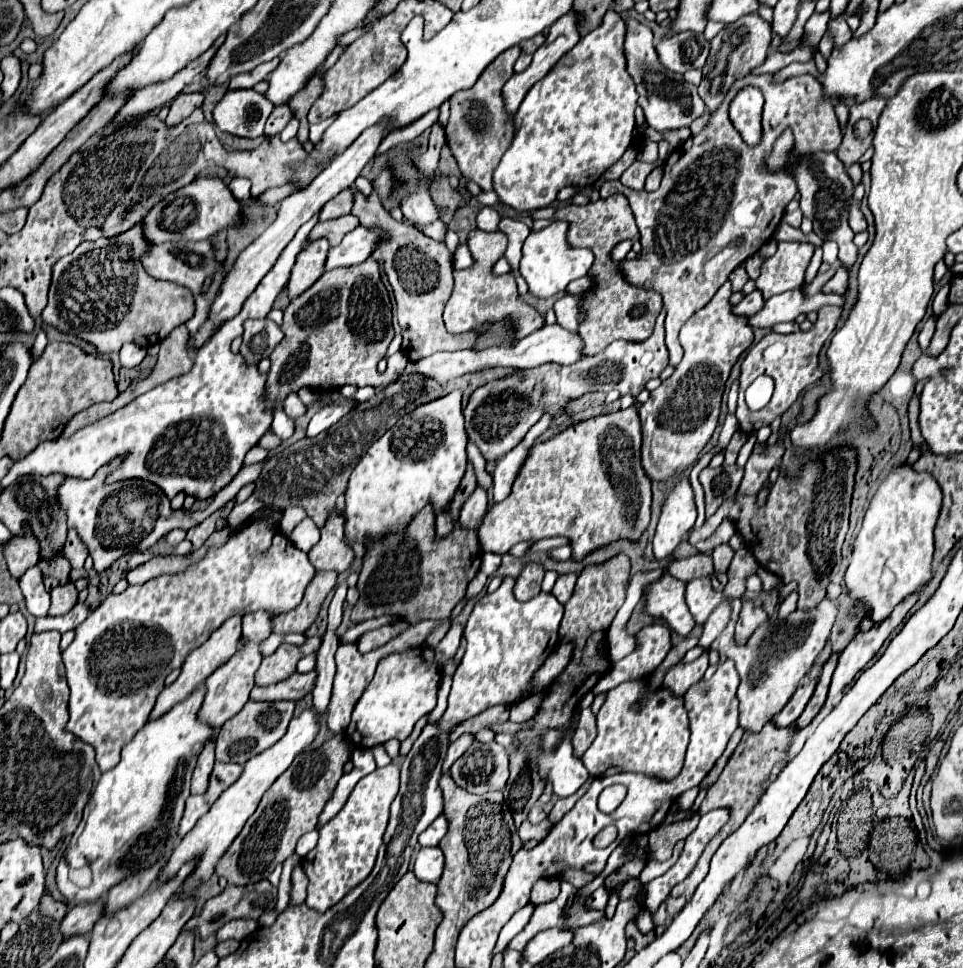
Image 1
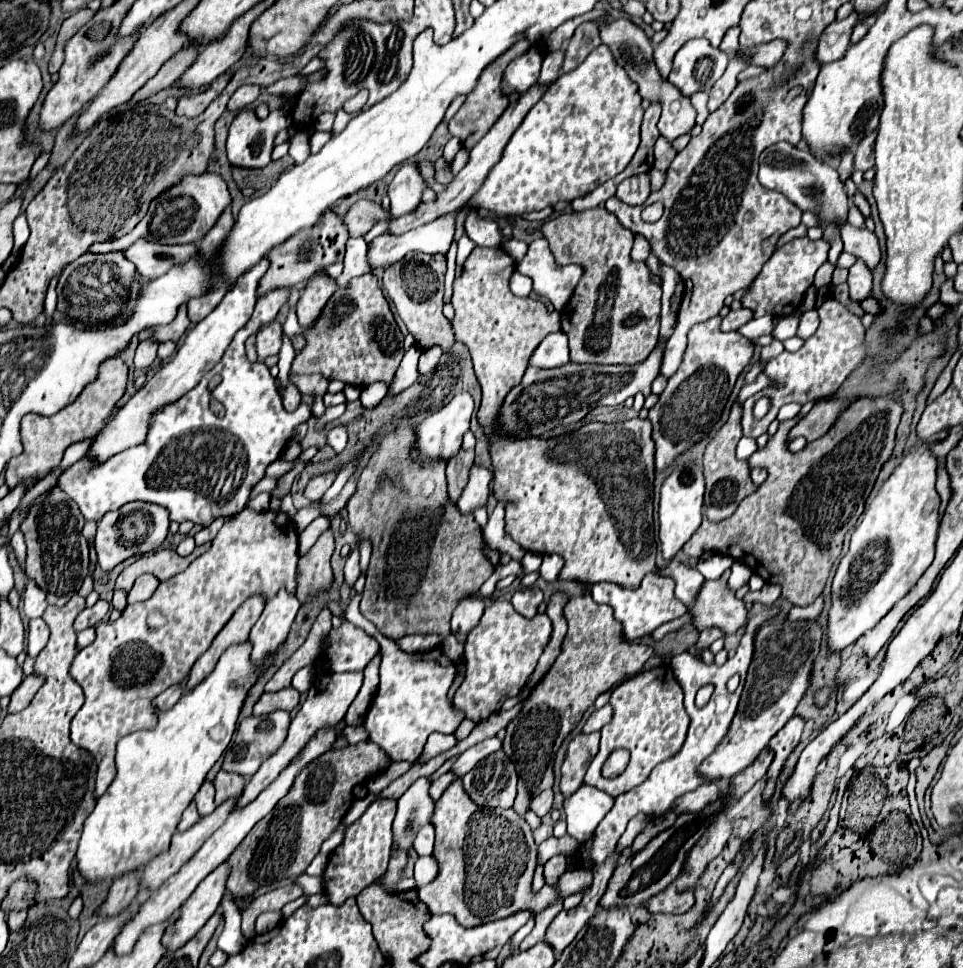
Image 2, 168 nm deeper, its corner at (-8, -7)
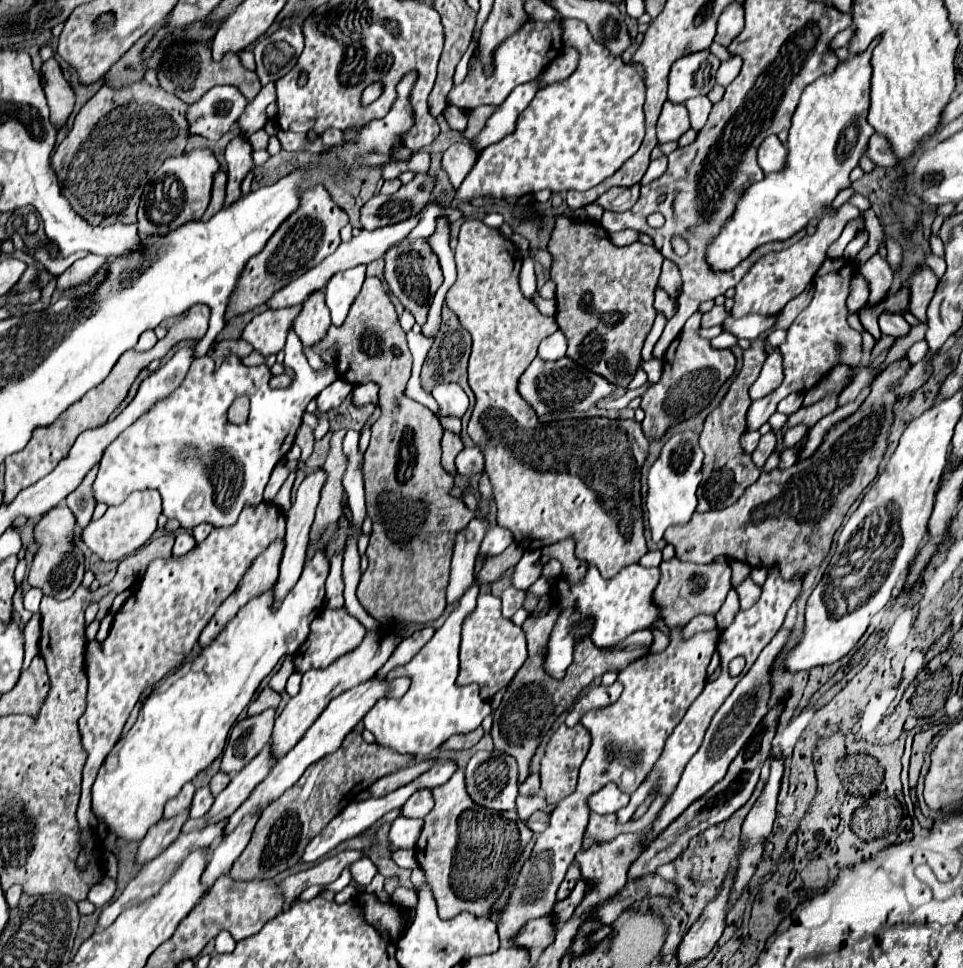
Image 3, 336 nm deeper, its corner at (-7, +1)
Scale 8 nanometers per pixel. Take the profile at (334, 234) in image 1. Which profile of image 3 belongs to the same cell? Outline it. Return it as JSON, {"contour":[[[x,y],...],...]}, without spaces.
{"contour":[[[319,184],[313,188],[307,188],[301,194],[299,210],[295,210],[269,238],[267,246],[253,258],[249,258],[247,266],[243,268],[243,274],[239,276],[239,282],[229,298],[227,310],[225,310],[225,322],[231,318],[245,314],[247,310],[253,310],[255,306],[265,304],[271,294],[275,294],[279,288],[287,286],[287,282],[299,278],[299,274],[305,274],[311,270],[311,266],[317,266],[321,260],[339,246],[339,230],[349,222],[347,214],[333,202],[329,192]]]}

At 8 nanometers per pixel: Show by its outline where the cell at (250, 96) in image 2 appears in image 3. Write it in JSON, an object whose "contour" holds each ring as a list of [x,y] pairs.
{"contour":[[[215,86],[187,108],[191,136],[219,140],[241,116],[247,102],[233,86]]]}

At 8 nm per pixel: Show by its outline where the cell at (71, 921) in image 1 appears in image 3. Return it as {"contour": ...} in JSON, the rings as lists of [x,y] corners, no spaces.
{"contour":[[[185,808],[183,812],[179,812],[173,818],[161,818],[155,826],[151,826],[151,830],[147,832],[147,838],[143,838],[139,844],[137,860],[141,864],[145,864],[151,858],[159,856],[159,852],[163,852],[181,834],[181,828],[183,828],[187,816],[189,816],[189,808]]]}

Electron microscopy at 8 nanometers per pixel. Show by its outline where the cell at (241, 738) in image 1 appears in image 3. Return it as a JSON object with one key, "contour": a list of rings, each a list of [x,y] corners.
{"contour":[[[265,710],[263,714],[245,718],[237,722],[231,728],[231,734],[227,738],[223,756],[221,756],[221,772],[233,776],[243,766],[247,766],[259,750],[269,742],[271,732],[273,732],[273,722],[275,722],[275,710]]]}

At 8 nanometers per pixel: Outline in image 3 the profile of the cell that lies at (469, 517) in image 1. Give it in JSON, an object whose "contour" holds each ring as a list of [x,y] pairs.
{"contour":[[[477,446],[463,448],[455,458],[457,474],[463,478],[471,478],[473,474],[479,474],[483,470],[483,454]]]}

